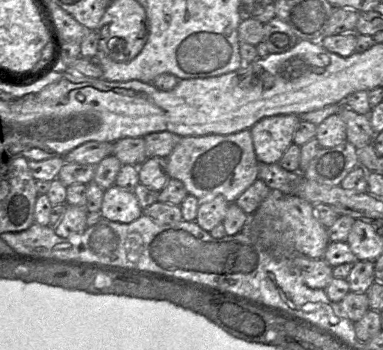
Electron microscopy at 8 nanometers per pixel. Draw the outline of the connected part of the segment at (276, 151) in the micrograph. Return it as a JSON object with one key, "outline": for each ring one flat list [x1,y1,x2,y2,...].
{"outline":[[276,115,257,122,250,132,258,162,278,163,293,143,299,122,297,115]]}

